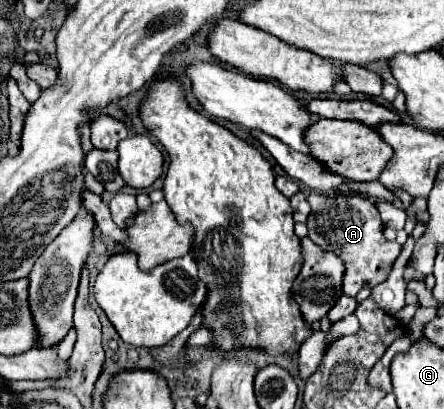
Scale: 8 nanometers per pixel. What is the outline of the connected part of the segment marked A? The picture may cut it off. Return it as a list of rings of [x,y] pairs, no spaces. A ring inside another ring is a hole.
[[[310,194],[308,202],[312,212],[308,216],[308,238],[322,248],[336,248],[336,254],[342,258],[346,272],[342,290],[346,296],[356,296],[358,290],[384,282],[390,274],[394,260],[400,254],[398,242],[388,242],[384,238],[384,226],[380,222],[374,202],[358,194]]]

